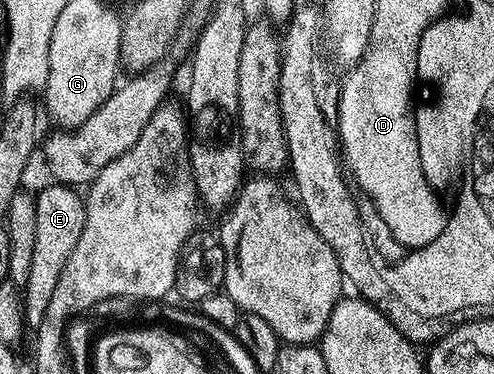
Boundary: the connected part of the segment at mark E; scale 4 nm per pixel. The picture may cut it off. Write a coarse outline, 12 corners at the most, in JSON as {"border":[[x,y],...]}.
{"border":[[75,188],[37,192],[36,245],[24,288],[36,329],[80,233],[86,204]]}

